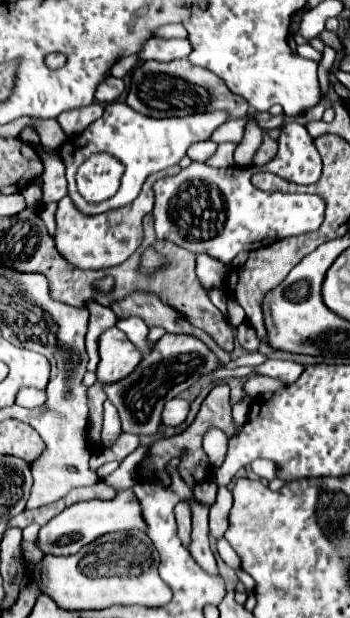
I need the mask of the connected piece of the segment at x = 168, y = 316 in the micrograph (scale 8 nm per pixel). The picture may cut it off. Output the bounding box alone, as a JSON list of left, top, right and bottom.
[111,290,209,344]

